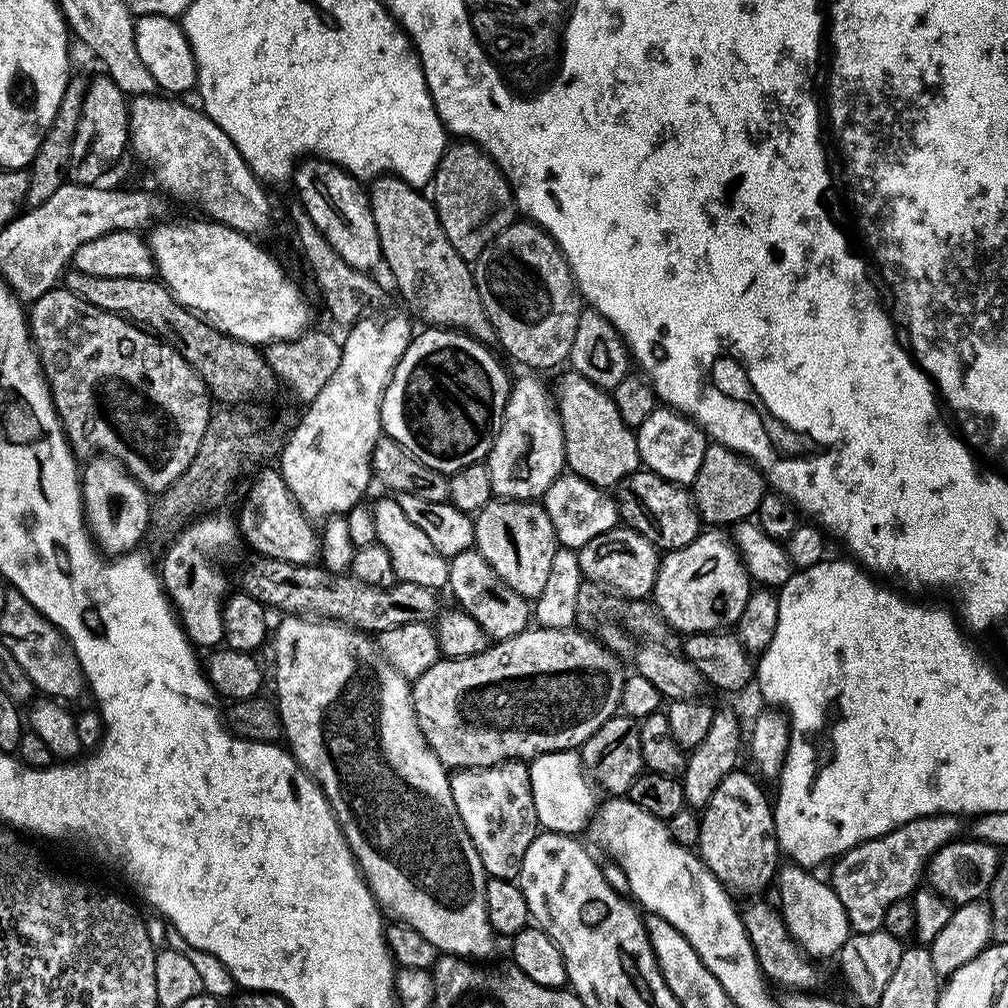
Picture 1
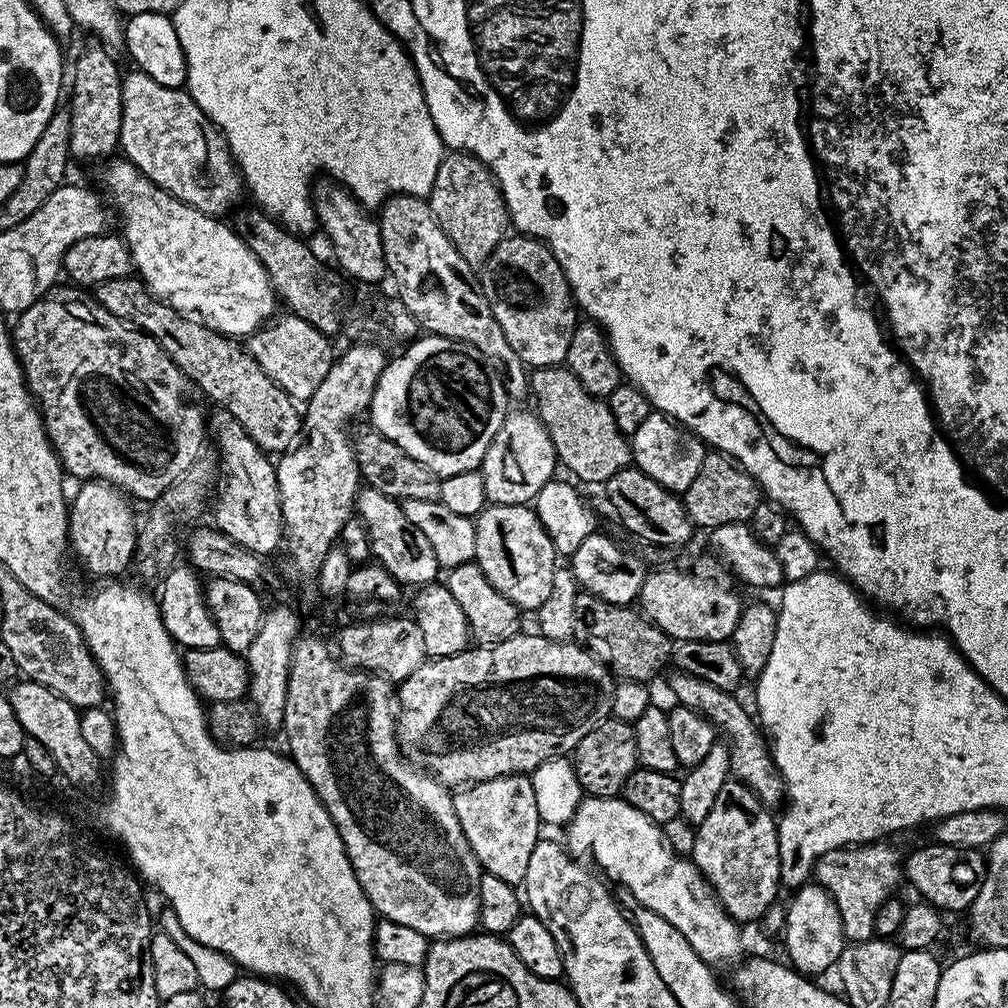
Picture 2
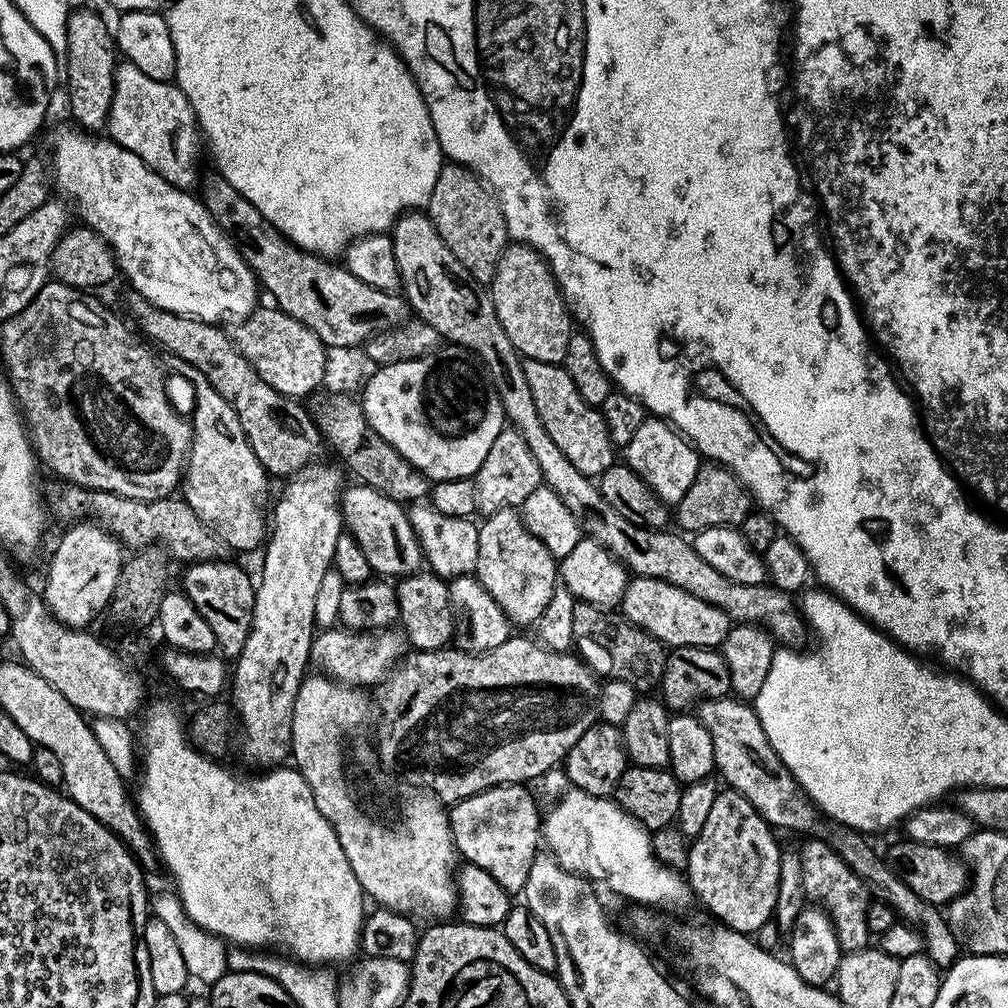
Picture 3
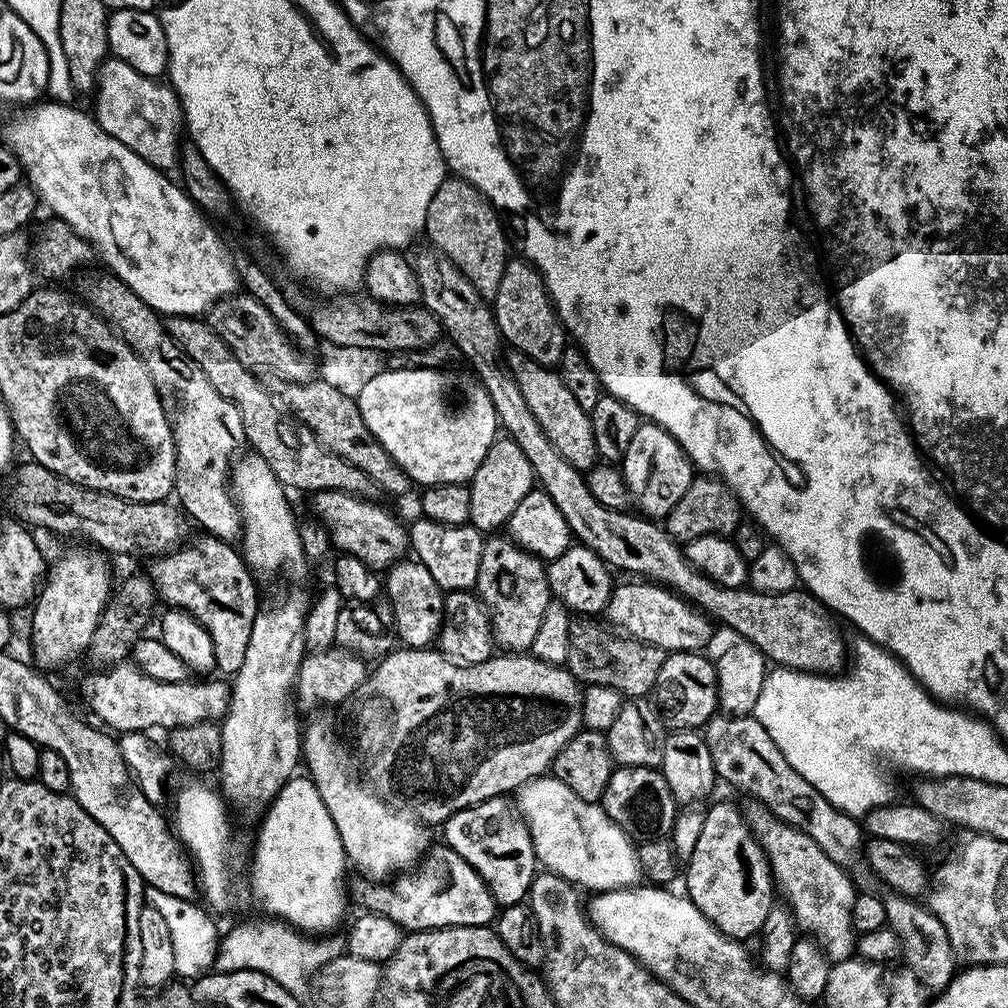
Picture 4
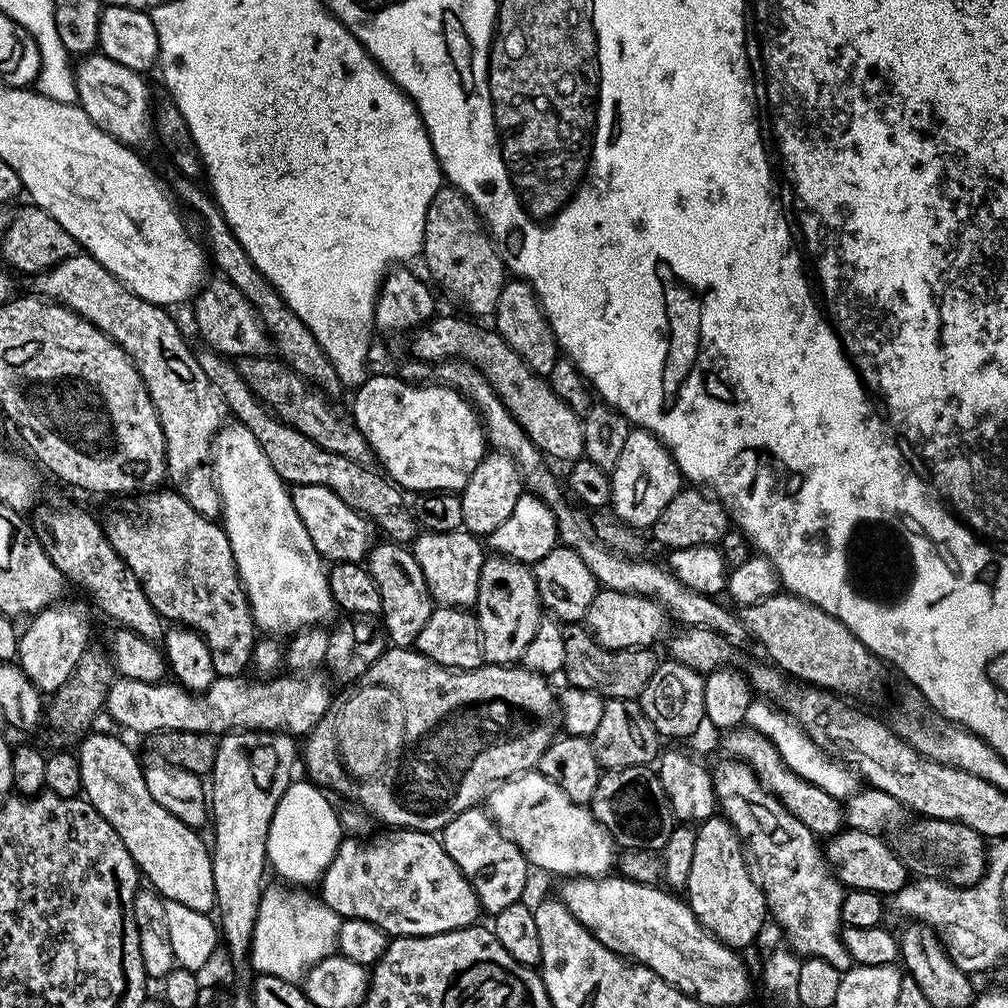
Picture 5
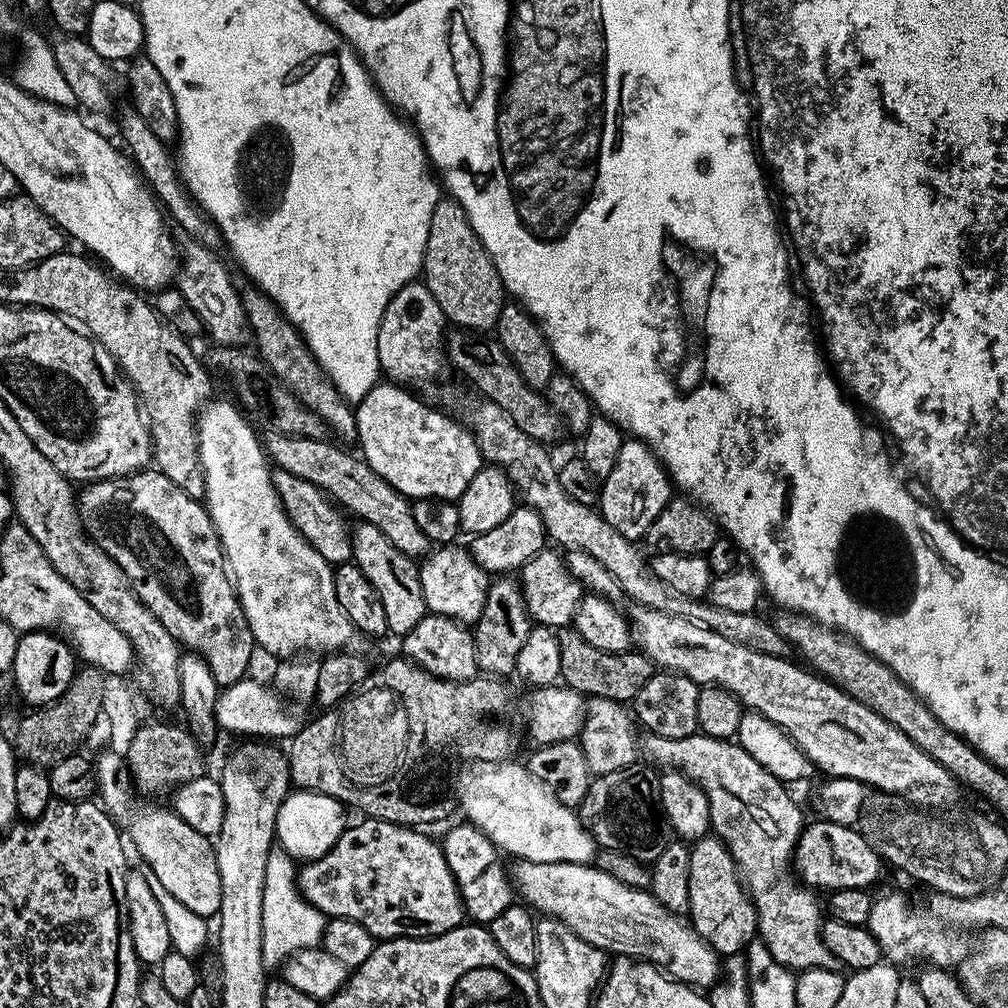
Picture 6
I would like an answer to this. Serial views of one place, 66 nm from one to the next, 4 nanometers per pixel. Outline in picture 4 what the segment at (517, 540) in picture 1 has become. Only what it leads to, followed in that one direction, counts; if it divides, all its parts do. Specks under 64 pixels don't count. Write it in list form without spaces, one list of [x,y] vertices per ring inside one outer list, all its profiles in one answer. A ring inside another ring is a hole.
[[[492,534],[485,539],[482,563],[474,589],[480,603],[488,612],[492,624],[492,639],[505,653],[524,654],[529,651],[538,635],[542,614],[553,594],[548,588],[548,569],[545,561],[512,541],[507,535]]]

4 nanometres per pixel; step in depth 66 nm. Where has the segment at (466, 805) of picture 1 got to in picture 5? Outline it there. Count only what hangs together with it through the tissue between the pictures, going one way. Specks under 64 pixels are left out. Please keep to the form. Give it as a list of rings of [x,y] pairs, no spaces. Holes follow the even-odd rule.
[[[483,807],[468,808],[455,816],[442,830],[442,843],[446,854],[454,858],[458,870],[470,882],[485,913],[495,914],[506,906],[521,903],[524,887],[528,884],[530,865],[524,852],[511,840]]]

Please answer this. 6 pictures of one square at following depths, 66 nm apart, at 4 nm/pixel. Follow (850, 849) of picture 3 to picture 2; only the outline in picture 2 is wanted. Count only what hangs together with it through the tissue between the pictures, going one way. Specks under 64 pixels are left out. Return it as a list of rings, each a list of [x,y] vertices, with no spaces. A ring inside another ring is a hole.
[[[676,670],[673,673],[668,680],[668,688],[676,699],[675,703],[681,708],[692,708],[696,712],[701,712],[706,719],[712,721],[730,754],[731,775],[741,780],[763,804],[779,805],[786,796],[784,780],[780,777],[776,760],[772,757],[761,725],[754,719],[751,711],[748,713],[740,705],[739,695],[718,690],[718,686],[710,686],[710,682],[702,682],[700,678],[694,678],[685,672]]]

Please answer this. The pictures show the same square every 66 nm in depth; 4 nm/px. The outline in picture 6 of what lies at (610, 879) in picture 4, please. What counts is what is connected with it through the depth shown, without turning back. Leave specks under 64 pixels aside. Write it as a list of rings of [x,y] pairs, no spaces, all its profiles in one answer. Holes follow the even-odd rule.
[[[484,762],[476,780],[458,788],[458,804],[469,821],[488,835],[501,853],[530,862],[592,864],[598,845],[584,828],[579,815],[560,804],[553,789],[547,788],[523,763]]]

